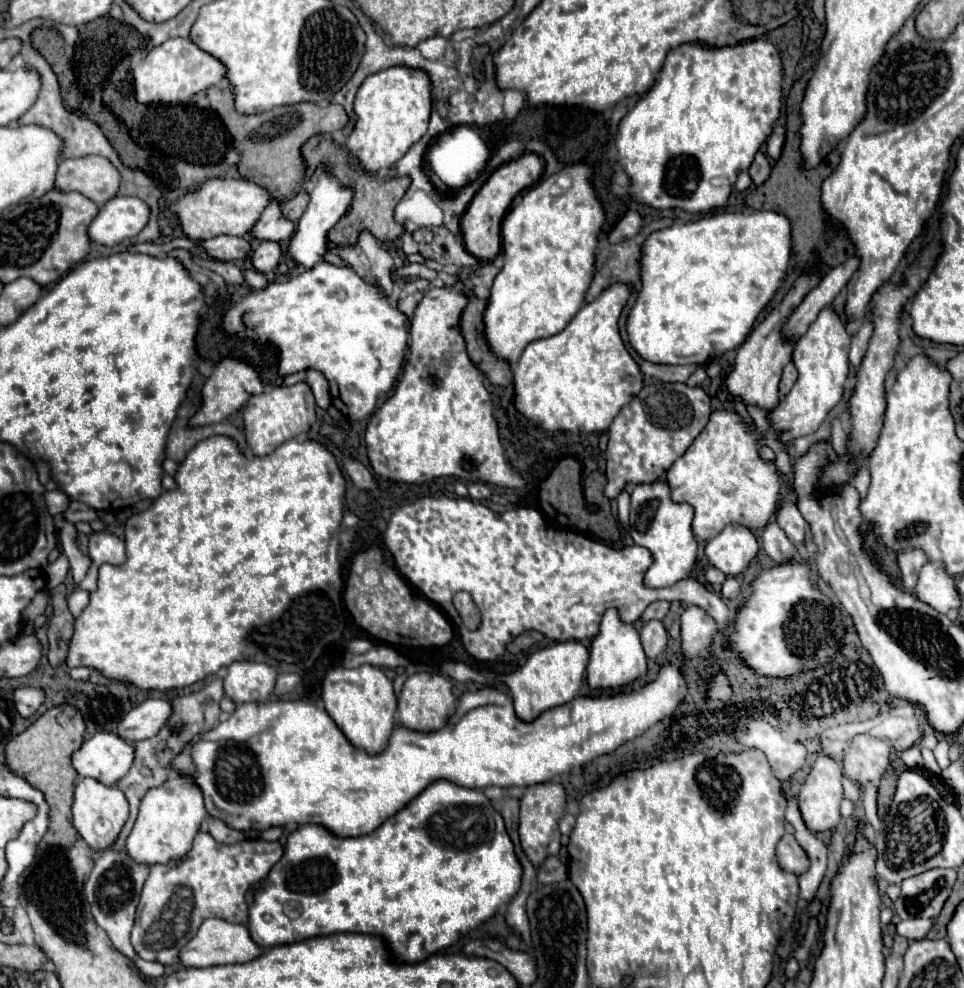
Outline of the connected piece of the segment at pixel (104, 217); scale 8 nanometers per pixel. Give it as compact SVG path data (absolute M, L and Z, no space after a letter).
M115 196L99 208L97 218L87 228L89 240L105 246L121 244L137 236L149 220L149 208L143 200L131 196Z

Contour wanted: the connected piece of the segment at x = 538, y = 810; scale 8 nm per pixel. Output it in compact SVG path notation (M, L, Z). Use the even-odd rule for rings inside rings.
M535 784L525 790L525 796L521 800L519 838L521 838L523 852L533 862L535 868L539 868L547 856L559 854L561 832L557 830L557 822L563 814L565 814L565 790L561 784Z

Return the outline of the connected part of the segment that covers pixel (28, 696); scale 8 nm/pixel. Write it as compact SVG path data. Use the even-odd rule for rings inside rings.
M19 688L15 690L15 708L21 716L29 718L43 704L43 698L45 698L43 690L39 688Z

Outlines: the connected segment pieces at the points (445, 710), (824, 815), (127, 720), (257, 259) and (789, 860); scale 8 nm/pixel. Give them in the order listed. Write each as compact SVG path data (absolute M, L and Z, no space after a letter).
M417 672L405 680L397 708L399 726L415 732L437 732L449 722L449 716L453 716L453 712L455 698L451 692L451 682L447 678L429 672Z
M819 756L797 796L803 822L813 834L833 830L841 820L841 776L841 766L835 760L829 756Z
M149 698L143 704L135 706L117 726L117 734L127 742L139 742L153 738L159 728L171 716L171 704L167 700Z
M259 242L259 246L249 254L253 270L261 272L261 274L269 274L271 270L277 268L279 258L281 258L281 248L277 242Z
M785 834L779 844L777 844L777 860L779 866L785 872L793 872L793 874L803 874L809 868L809 858L805 854L805 850L797 844L793 834Z

